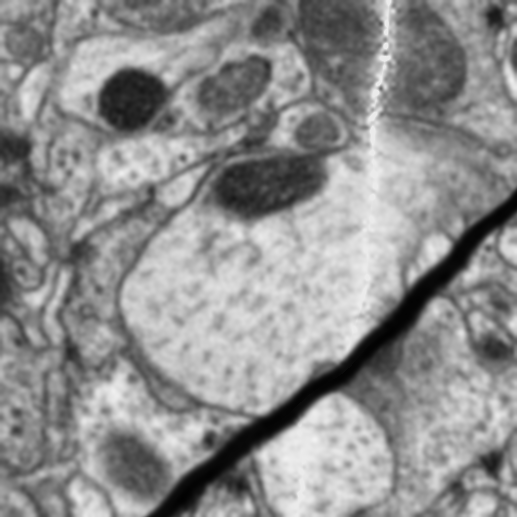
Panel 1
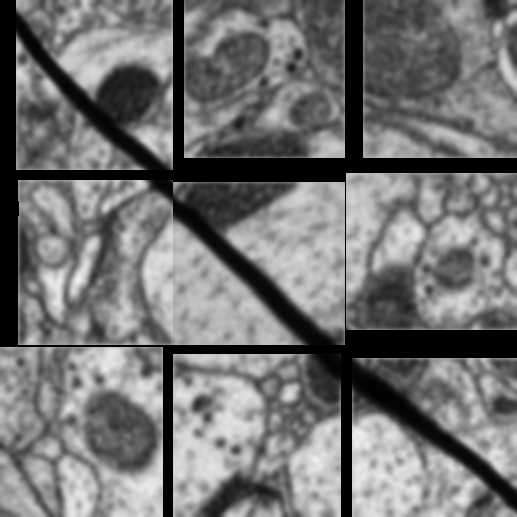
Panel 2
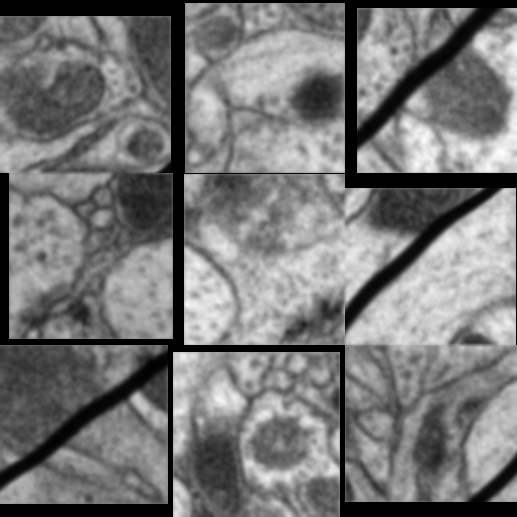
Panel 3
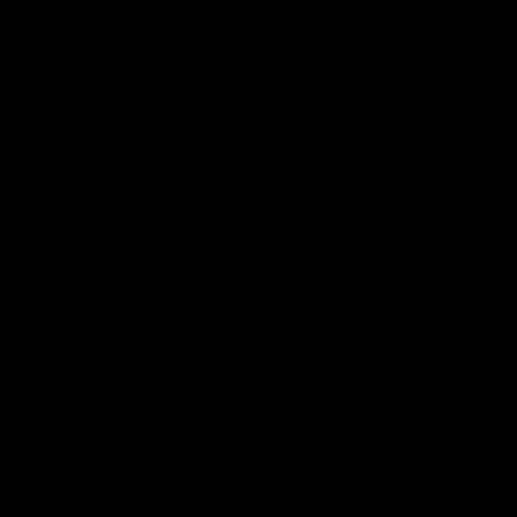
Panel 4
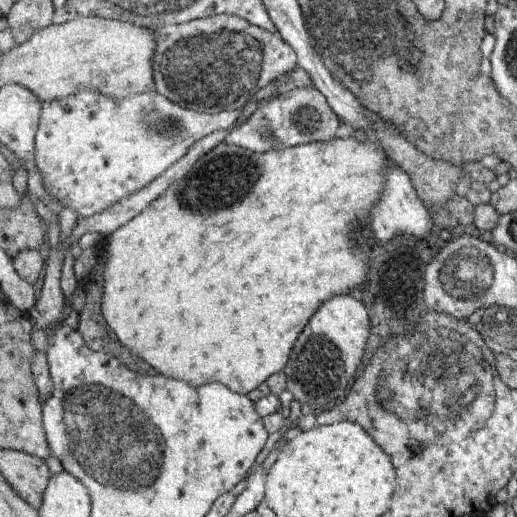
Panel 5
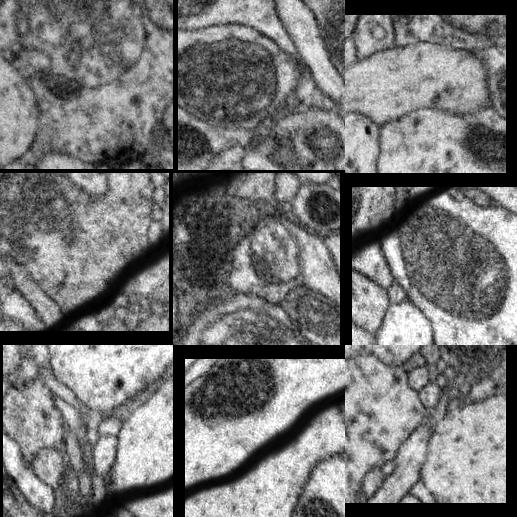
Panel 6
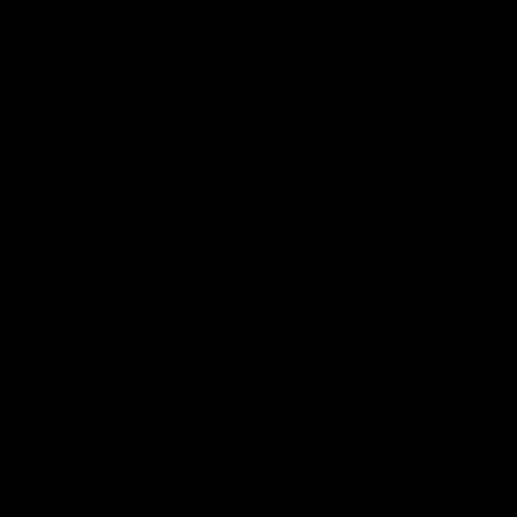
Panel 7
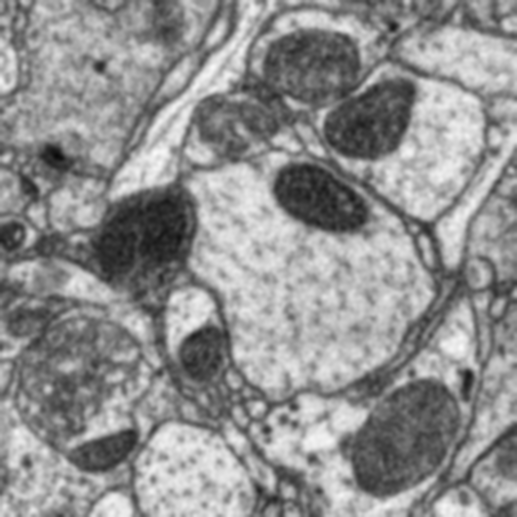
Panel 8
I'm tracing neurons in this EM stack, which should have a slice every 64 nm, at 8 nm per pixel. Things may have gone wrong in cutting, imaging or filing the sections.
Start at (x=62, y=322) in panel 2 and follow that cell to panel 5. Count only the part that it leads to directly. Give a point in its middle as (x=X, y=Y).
(x=2, y=268)

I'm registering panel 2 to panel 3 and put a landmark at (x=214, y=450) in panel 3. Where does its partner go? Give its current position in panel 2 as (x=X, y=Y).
(x=386, y=283)

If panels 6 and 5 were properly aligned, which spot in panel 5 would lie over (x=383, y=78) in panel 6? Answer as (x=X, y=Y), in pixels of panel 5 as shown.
(x=43, y=53)

